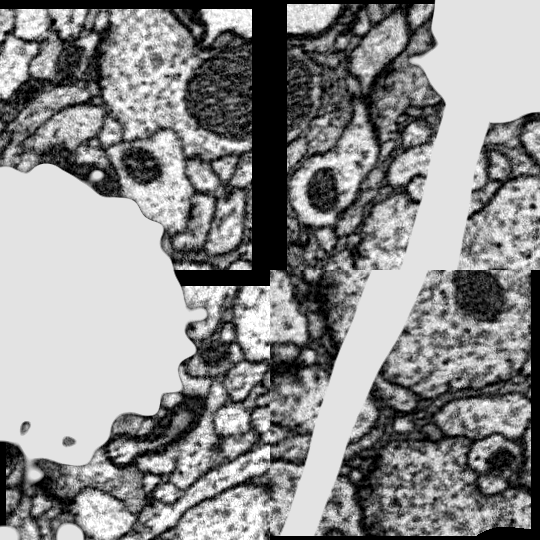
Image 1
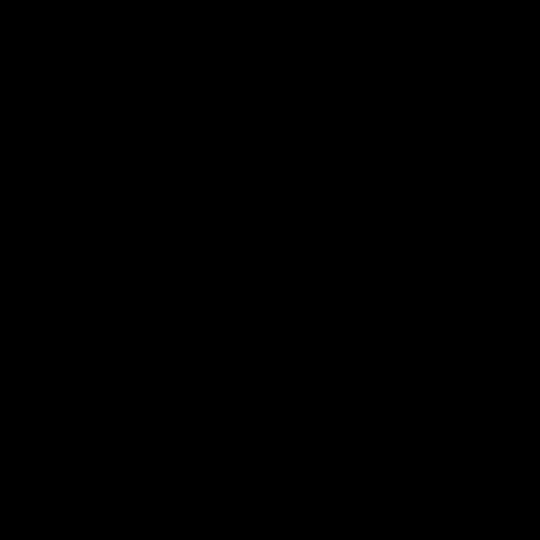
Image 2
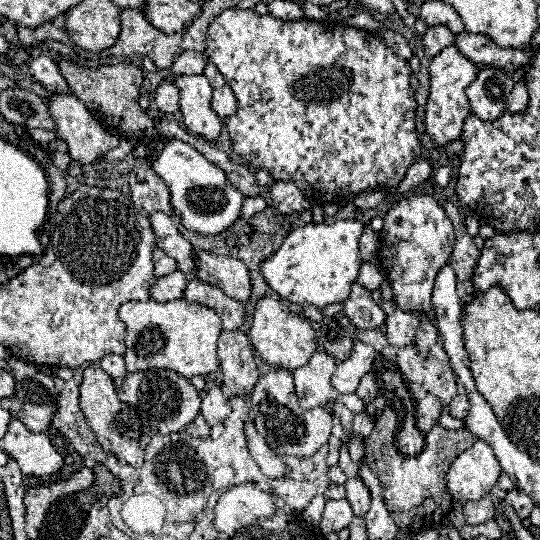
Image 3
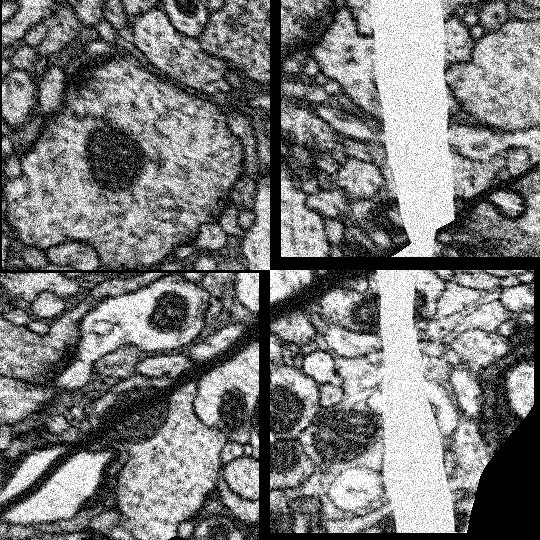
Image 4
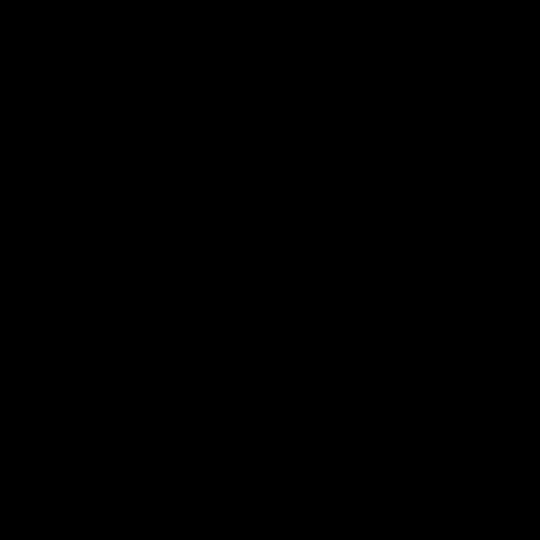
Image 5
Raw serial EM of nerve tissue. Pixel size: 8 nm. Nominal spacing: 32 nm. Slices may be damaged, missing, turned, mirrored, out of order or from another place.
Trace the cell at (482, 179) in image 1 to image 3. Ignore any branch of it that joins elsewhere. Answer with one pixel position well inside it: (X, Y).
(195, 91)

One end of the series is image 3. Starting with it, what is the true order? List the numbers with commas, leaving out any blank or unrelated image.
3, 1, 4

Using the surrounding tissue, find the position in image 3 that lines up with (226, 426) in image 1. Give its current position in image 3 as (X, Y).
(405, 334)

